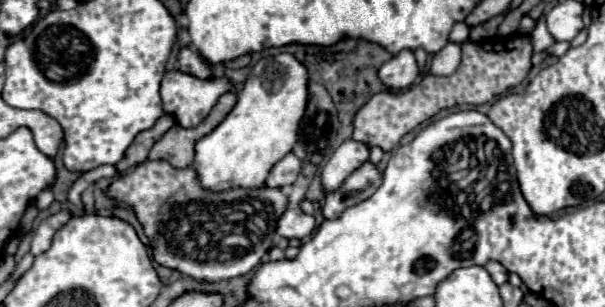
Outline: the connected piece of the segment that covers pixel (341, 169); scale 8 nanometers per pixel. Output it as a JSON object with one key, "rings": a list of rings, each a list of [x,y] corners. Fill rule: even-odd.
{"rings":[[[344,141],[322,169],[322,191],[336,191],[352,171],[356,171],[368,161],[368,151],[370,149],[366,145],[360,145],[358,141]]]}

